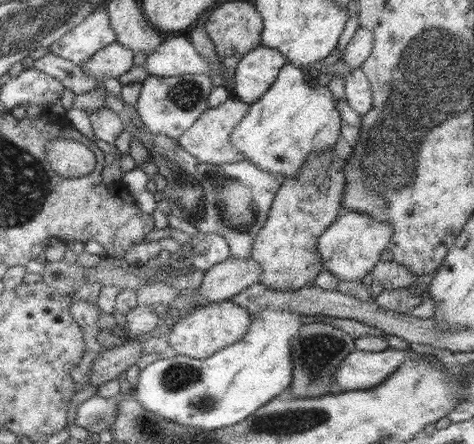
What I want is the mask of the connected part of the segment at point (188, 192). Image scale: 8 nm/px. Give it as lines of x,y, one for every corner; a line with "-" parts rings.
105,94
103,107
117,113
121,117
124,131
129,131
133,138
147,147
149,160
158,168
158,173
168,181
162,192
170,205
171,214
189,222
199,232
225,237
231,257
250,257
256,235
267,222
272,203
281,185
281,177
263,171
255,163
246,160
224,165
199,162
181,148
179,141
149,132
141,122
136,107
125,104
120,96

